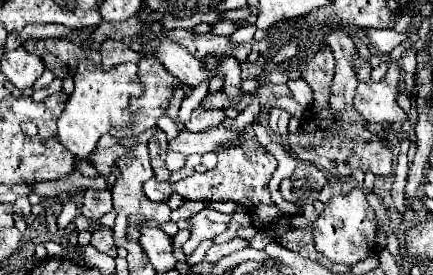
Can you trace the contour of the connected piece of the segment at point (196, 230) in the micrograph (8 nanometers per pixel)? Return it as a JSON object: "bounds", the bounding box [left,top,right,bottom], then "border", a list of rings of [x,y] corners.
{"bounds":[183,208,231,256],"border":[[[205,208],[205,210],[193,214],[189,220],[191,220],[191,238],[183,244],[183,254],[187,254],[187,256],[199,246],[199,242],[213,240],[217,234],[221,234],[229,226],[231,216]]]}

